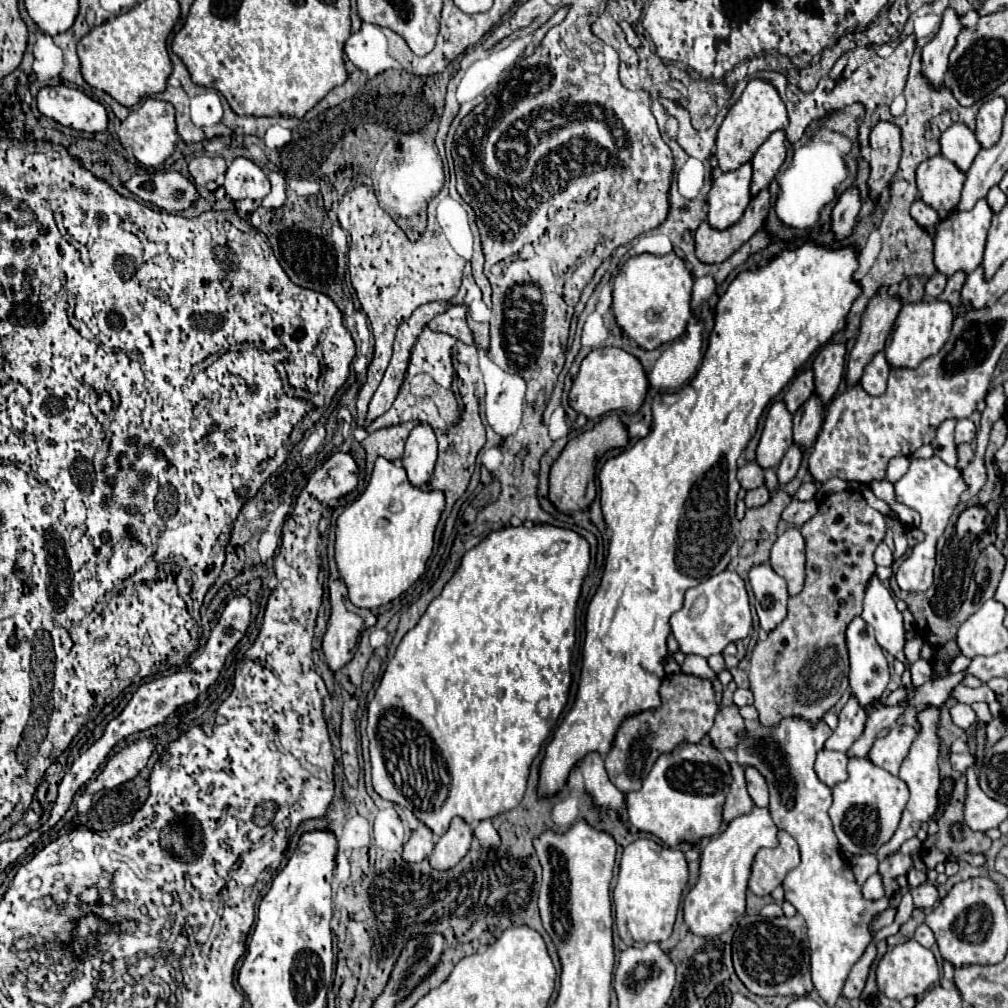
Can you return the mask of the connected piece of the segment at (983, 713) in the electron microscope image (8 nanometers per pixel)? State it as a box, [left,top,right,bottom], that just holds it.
[971,702,993,724]

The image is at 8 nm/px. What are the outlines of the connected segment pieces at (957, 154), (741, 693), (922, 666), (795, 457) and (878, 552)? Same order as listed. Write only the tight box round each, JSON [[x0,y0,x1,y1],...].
[[941,123,981,171],[733,689,753,707],[911,659,933,685],[777,443,803,485],[875,543,893,567]]

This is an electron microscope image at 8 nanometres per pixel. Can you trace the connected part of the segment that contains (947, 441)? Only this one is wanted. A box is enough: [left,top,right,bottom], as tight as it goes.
[931,419,957,465]

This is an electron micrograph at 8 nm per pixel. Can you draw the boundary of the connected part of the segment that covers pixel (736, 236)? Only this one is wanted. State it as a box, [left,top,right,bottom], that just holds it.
[695,189,771,263]

